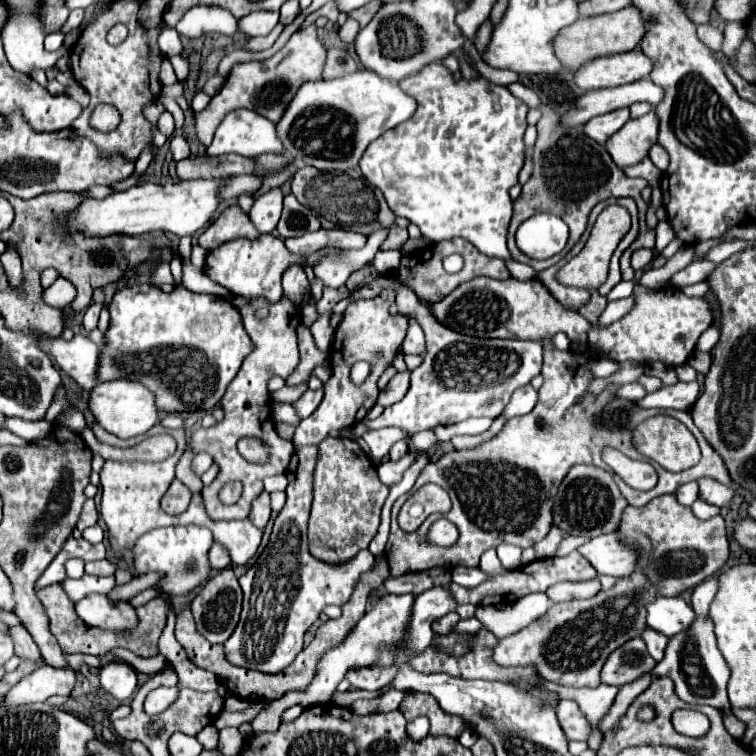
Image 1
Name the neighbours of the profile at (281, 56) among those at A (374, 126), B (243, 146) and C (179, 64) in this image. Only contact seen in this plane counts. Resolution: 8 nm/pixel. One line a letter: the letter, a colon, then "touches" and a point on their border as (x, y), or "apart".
A: touches (294, 95)
B: touches (234, 111)
C: apart

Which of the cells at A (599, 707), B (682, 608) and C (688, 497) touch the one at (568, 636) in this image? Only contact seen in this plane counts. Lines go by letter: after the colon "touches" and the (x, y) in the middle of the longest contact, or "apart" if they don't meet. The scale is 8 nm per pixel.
A: touches (569, 686)
B: touches (654, 598)
C: touches (680, 502)

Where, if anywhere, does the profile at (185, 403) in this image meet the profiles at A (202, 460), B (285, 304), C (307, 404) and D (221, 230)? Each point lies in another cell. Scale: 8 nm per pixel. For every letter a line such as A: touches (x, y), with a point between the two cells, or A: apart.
A: apart
B: touches (245, 356)
C: apart
D: apart

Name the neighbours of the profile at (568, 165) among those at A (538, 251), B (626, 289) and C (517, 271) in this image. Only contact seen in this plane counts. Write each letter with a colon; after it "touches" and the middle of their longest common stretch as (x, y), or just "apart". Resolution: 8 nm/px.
A: touches (527, 219)
B: touches (629, 279)
C: touches (526, 264)

